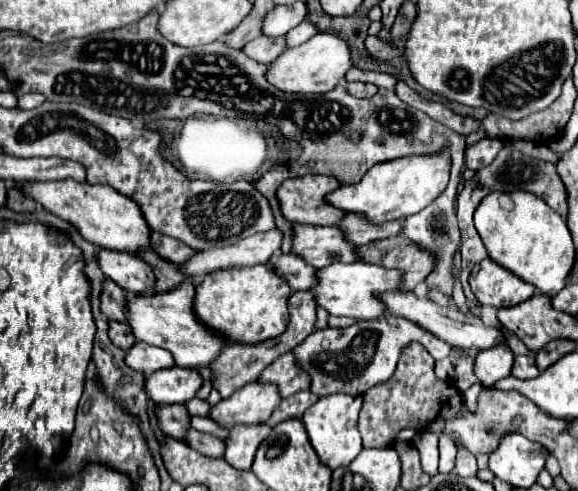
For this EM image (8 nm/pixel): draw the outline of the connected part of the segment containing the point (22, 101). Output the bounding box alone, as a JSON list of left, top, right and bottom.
[18,94,44,110]

